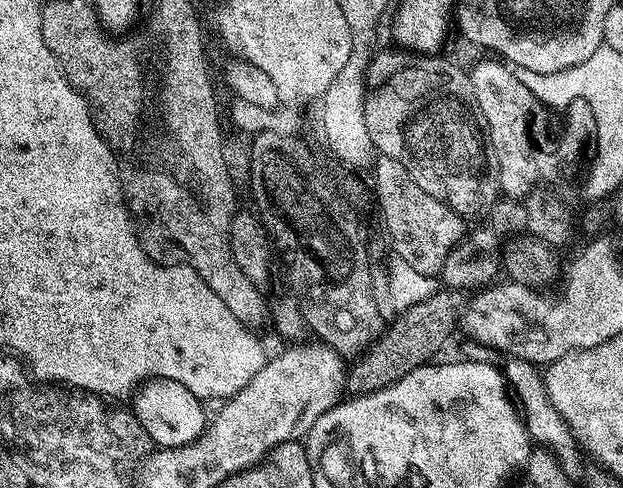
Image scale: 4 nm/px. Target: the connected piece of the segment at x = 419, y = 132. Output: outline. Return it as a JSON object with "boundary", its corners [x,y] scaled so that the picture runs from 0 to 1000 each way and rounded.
{"boundary":[[[628,94],[623,107],[604,105],[596,117],[594,131],[589,133],[589,197],[583,205],[586,217],[586,266],[592,266],[592,283],[596,285],[596,301],[608,320],[623,320],[637,332],[644,332],[644,340],[650,340],[650,348],[657,357],[657,365],[663,365],[663,373],[669,373],[669,381],[676,381],[676,389],[682,389],[682,398],[695,398],[695,406],[701,406],[708,416],[721,420],[735,443],[754,447],[754,443],[769,443],[787,436],[788,424],[803,404],[801,391],[801,350],[798,348],[798,324],[788,305],[788,289],[782,285],[777,256],[772,252],[772,240],[762,217],[762,195],[759,193],[759,168],[754,154],[748,145],[742,148],[734,133],[724,123],[709,123],[705,111],[668,111],[658,102],[648,102],[640,94]]]}

